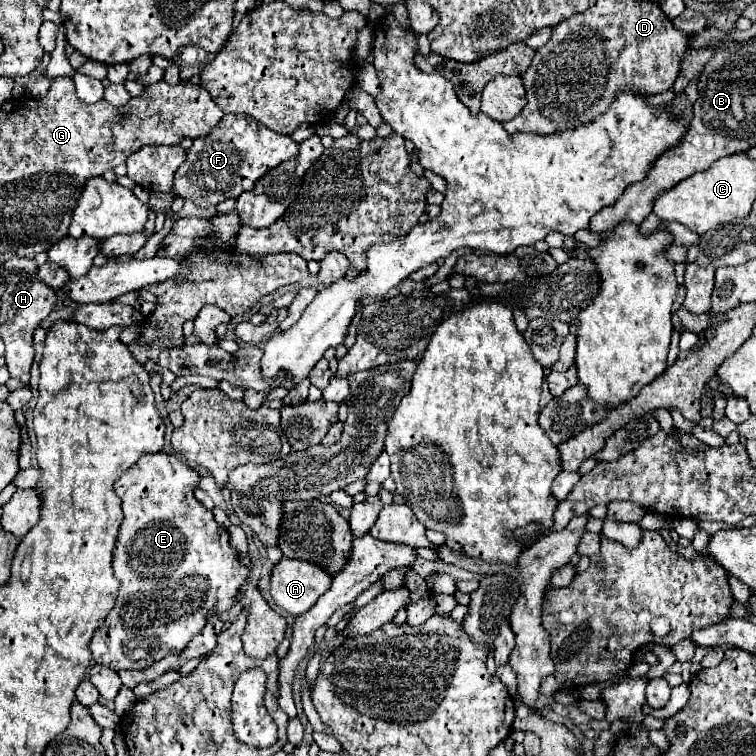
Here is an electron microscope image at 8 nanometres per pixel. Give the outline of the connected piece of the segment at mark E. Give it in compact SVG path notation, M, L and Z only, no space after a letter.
M154 453L140 457L136 465L114 483L126 517L114 549L114 575L120 581L120 591L104 625L92 635L90 651L96 663L116 671L142 671L172 653L184 651L188 641L204 629L210 613L226 613L236 603L236 595L248 581L250 569L240 563L238 551L230 545L228 531L218 525L212 511L194 497L198 481L200 475L188 463L182 463L174 455Z

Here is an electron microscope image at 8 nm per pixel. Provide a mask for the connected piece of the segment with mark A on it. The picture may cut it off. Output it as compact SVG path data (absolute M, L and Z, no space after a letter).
M282 559L272 571L272 597L292 617L304 615L328 591L330 575L318 565L300 559Z

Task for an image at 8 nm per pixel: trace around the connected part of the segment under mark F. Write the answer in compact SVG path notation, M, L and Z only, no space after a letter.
M224 115L206 137L192 141L186 161L176 171L172 191L182 199L190 199L196 207L208 209L252 189L260 175L296 157L296 151L300 151L300 145L290 135L274 133L250 115Z

